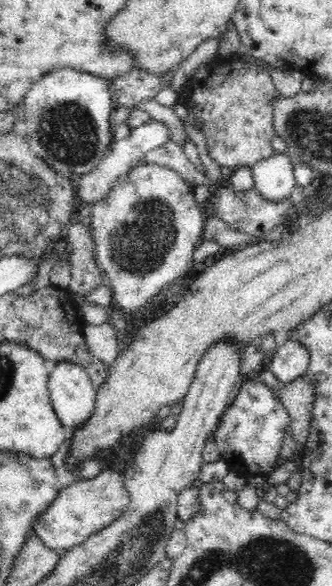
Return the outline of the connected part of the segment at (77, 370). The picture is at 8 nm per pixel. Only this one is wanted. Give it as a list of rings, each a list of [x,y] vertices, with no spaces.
[[[65,360],[51,365],[48,389],[54,411],[68,435],[95,412],[97,391],[79,364]]]

